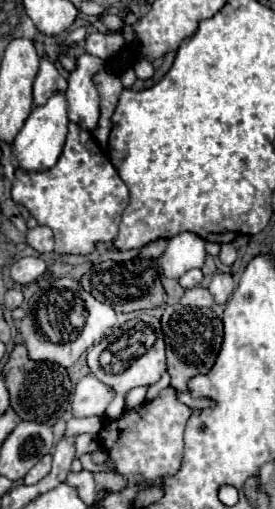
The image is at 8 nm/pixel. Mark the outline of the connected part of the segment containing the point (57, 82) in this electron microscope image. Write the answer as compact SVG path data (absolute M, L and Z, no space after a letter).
M41 57L41 67L39 67L39 73L33 83L33 103L43 105L45 97L49 97L49 93L53 93L53 89L65 91L65 85L67 85L67 81L59 75L53 61L49 57Z

